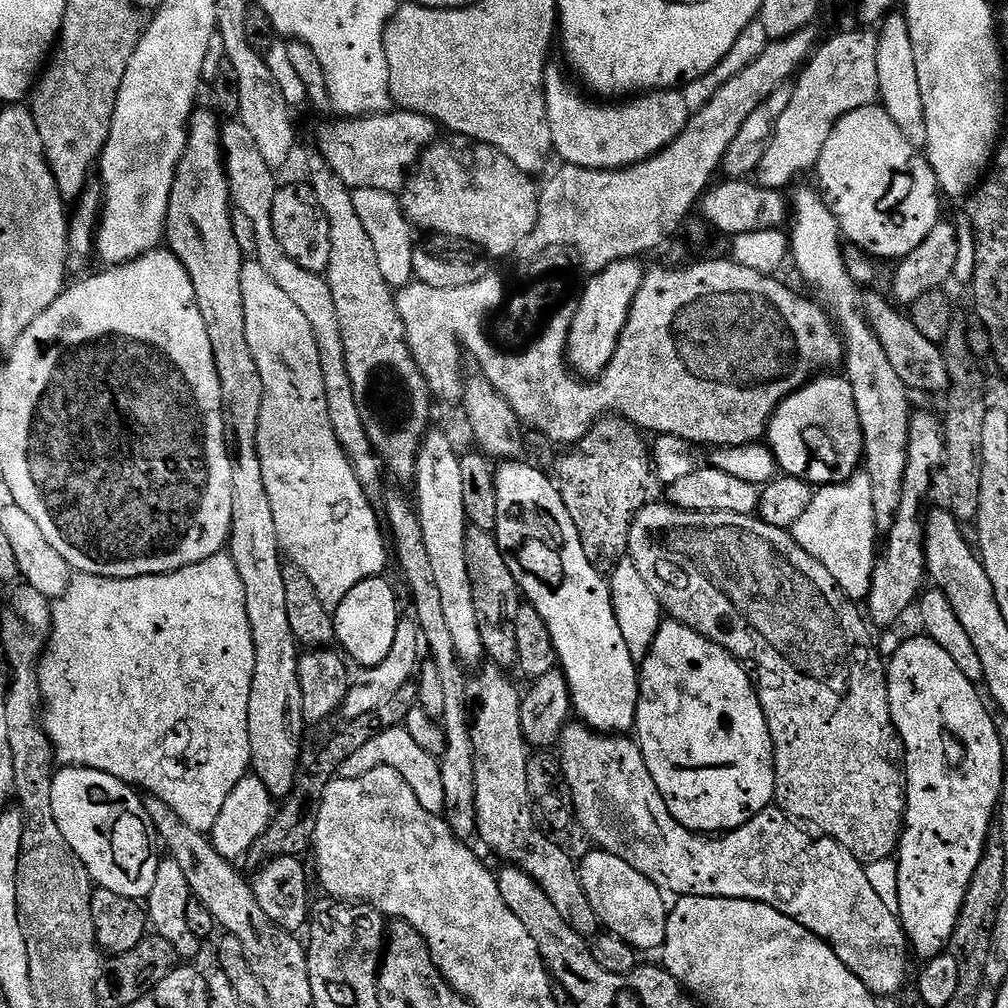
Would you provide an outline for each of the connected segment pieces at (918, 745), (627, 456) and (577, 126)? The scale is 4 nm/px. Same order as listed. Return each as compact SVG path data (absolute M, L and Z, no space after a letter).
M927 634L919 635L906 641L893 654L892 661L887 661L886 671L892 721L896 733L900 735L902 760L906 765L904 830L900 833L896 860L898 915L908 935L911 955L923 962L945 955L951 945L962 902L966 902L966 890L970 890L970 878L974 878L974 870L978 870L978 862L982 862L984 848L988 845L988 837L998 816L1000 795L1006 791L1006 784L1004 744L988 713L989 705L981 689L972 684L962 670L958 670L954 658L950 658L938 642L931 640Z
M608 414L592 425L590 431L569 451L572 453L565 460L563 457L559 461L558 471L560 470L560 480L558 476L558 487L562 494L562 502L566 502L566 510L570 510L570 518L574 518L574 526L578 526L578 538L582 538L582 550L586 550L586 554L594 562L601 562L600 560L612 560L611 562L616 562L627 553L632 523L636 520L637 514L644 509L644 505L649 503L648 483L653 483L654 465L650 455L649 441L644 441L644 436L645 433L641 429L637 428L635 424L631 424L629 420L624 419L623 416L619 414Z
M556 62L549 63L544 72L544 93L552 146L555 155L561 156L564 164L590 170L629 168L638 162L649 160L654 154L670 146L670 142L674 142L674 138L678 138L682 130L686 130L690 113L683 91L657 90L636 94L619 102L591 104L587 100L589 97L579 87L572 88L573 81L569 73L561 68Z

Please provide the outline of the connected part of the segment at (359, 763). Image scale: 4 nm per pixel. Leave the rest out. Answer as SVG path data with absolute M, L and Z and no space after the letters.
M396 727L378 734L378 738L370 738L366 746L354 750L354 754L350 754L346 762L340 764L339 775L343 778L362 778L362 774L370 774L370 770L375 768L398 770L398 774L406 778L410 790L414 790L414 795L418 797L418 802L422 802L424 809L430 810L430 814L435 816L445 815L446 793L442 787L440 761L437 757L426 754L426 750L422 750L422 746L418 746L418 742L410 738L407 727Z

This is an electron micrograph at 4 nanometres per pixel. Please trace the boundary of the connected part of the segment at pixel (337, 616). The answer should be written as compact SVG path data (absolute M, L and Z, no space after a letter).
M366 578L358 582L358 586L354 586L346 598L342 598L332 616L332 627L336 629L335 643L341 644L339 647L343 655L353 665L360 664L361 669L373 668L382 663L386 654L390 654L390 646L394 646L394 634L398 634L401 619L400 604L396 601L396 592L388 578Z

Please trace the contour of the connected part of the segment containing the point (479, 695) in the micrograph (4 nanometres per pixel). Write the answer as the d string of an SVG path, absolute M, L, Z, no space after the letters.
M485 663L480 670L480 677L477 680L475 677L468 685L469 697L475 704L472 716L472 737L474 738L474 790L476 791L474 802L479 839L484 839L485 846L493 848L511 867L520 868L526 874L530 874L530 878L534 878L534 882L538 882L538 886L546 890L550 902L558 906L558 914L562 914L562 918L570 922L574 931L585 938L595 937L601 931L602 925L600 919L594 914L594 906L590 906L590 898L586 898L586 890L582 890L577 861L571 860L560 849L563 847L536 825L536 819L532 813L532 803L526 786L526 766L530 749L525 744L522 734L521 689L516 689L515 682L508 677L511 675L505 669L499 668L497 664Z

